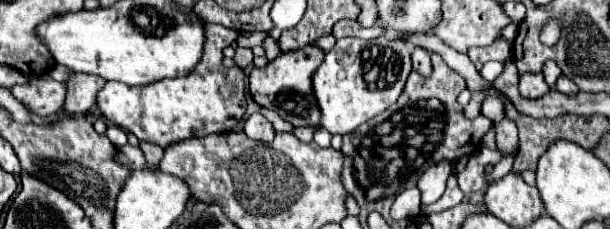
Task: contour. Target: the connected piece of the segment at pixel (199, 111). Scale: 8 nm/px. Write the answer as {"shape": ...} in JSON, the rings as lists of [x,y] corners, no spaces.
{"shape":[[[204,24],[204,54],[196,66],[196,70],[192,70],[192,74],[184,76],[184,78],[166,78],[164,82],[152,82],[148,86],[124,86],[120,82],[106,82],[106,86],[100,90],[98,94],[98,108],[100,112],[116,126],[136,134],[138,140],[148,140],[154,144],[160,144],[162,148],[166,148],[172,142],[184,140],[184,138],[200,138],[200,136],[208,136],[208,134],[216,134],[216,132],[230,132],[240,118],[244,116],[246,111],[245,100],[245,74],[240,68],[224,68],[222,66],[222,48],[230,46],[236,40],[236,30],[228,30],[220,24]]]}

